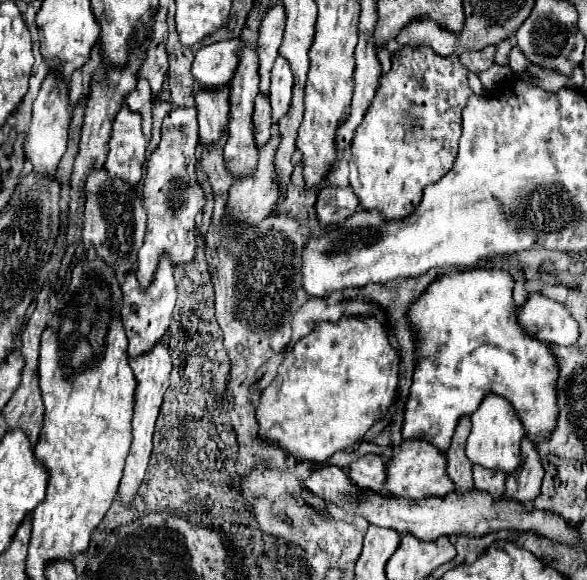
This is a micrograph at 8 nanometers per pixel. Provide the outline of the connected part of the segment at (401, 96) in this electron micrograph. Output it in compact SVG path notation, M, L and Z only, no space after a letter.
M403 46L393 54L391 62L391 72L381 76L377 94L355 132L349 168L351 188L363 210L377 210L387 220L405 220L415 212L415 206L419 206L423 188L435 184L451 170L461 138L461 110L473 92L467 82L469 70L459 62L457 56L445 58L429 46Z

